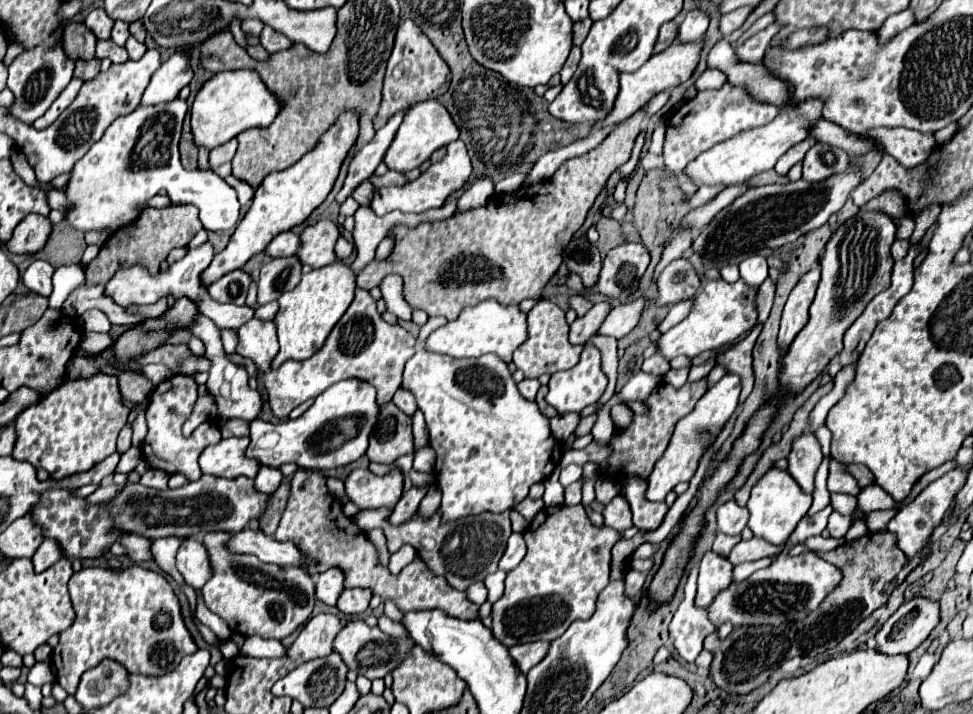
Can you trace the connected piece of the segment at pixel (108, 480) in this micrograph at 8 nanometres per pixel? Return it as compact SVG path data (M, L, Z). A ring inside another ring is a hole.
M112 474L105 477L101 481L99 488L93 492L93 494L86 497L86 500L89 504L107 502L112 499L119 490L122 490L122 488L123 486L114 484Z

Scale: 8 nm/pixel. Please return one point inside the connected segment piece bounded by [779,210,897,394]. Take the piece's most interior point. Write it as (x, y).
(856, 265)

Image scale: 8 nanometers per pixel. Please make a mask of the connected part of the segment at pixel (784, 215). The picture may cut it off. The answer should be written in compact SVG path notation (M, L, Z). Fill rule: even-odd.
M849 162L849 168L837 176L829 176L821 182L789 182L761 188L749 188L733 204L723 208L707 228L693 240L693 250L709 262L725 264L733 256L757 252L763 248L781 248L783 244L795 242L813 228L823 226L831 214L843 208L849 194L863 182L859 166Z

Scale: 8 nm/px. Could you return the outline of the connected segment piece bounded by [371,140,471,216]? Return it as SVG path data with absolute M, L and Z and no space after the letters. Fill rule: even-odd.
M455 140L455 142L451 142L447 146L447 156L441 162L431 164L417 180L405 184L403 188L391 186L391 188L375 190L375 196L373 196L373 202L371 202L371 210L375 212L375 216L385 216L387 212L393 212L393 210L421 214L421 212L427 212L431 208L441 208L443 202L453 192L463 188L463 184L469 180L469 174L471 174L471 160L469 160L467 148L465 148L465 144L461 140Z

